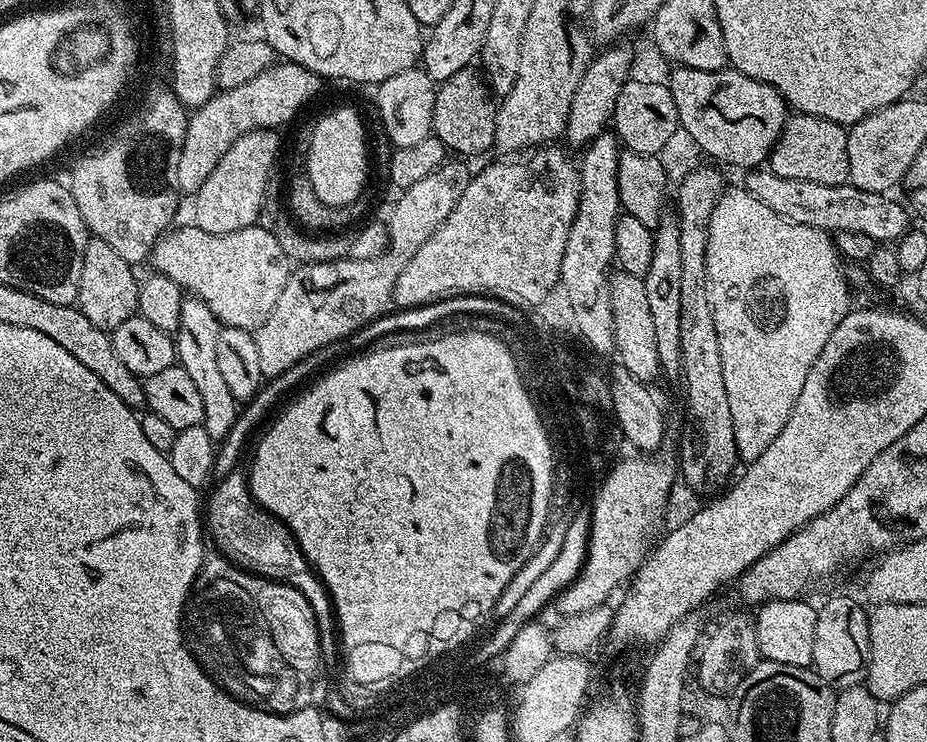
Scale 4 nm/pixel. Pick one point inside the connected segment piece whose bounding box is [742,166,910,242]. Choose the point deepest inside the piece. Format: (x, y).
(831, 208)

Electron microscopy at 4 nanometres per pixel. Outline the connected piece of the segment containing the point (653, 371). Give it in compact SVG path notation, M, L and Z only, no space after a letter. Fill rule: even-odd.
M616 270L609 275L608 293L610 306L614 314L614 356L618 364L641 382L652 382L661 375L658 358L658 342L654 338L654 321L650 315L650 306L646 299L646 286L641 277Z

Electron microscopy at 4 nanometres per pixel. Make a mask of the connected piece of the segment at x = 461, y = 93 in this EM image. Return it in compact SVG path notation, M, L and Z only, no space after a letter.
M469 66L458 70L457 74L452 75L449 79L441 81L437 87L434 100L434 118L432 119L433 135L436 135L449 151L456 151L457 155L462 154L482 154L488 148L494 146L494 126L496 125L496 104L493 100L491 91L484 80L483 75L475 67Z

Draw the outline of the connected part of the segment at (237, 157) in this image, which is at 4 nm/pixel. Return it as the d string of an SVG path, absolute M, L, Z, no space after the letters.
M259 128L242 138L238 138L222 154L218 166L210 170L210 178L194 193L196 200L195 227L210 234L234 234L234 230L253 227L260 216L264 204L264 191L268 188L268 175L276 164L280 152L279 131Z

